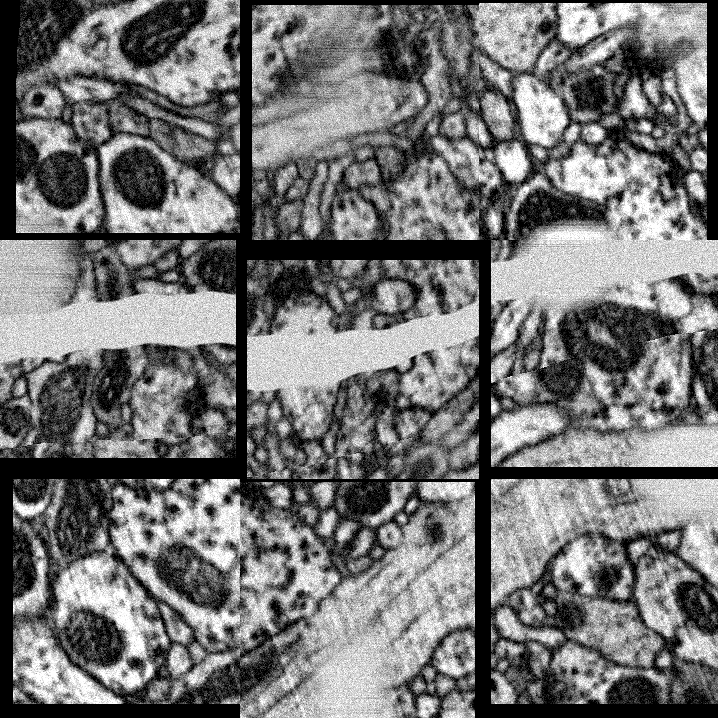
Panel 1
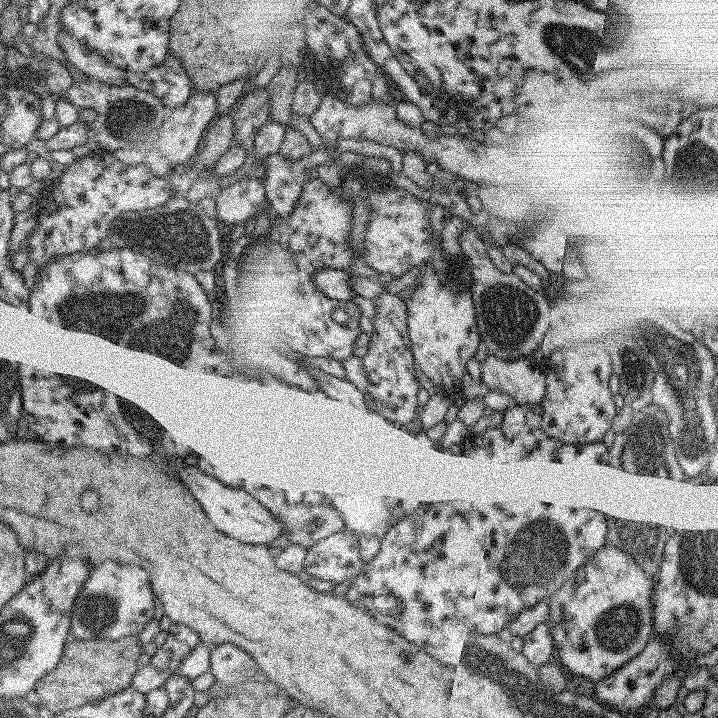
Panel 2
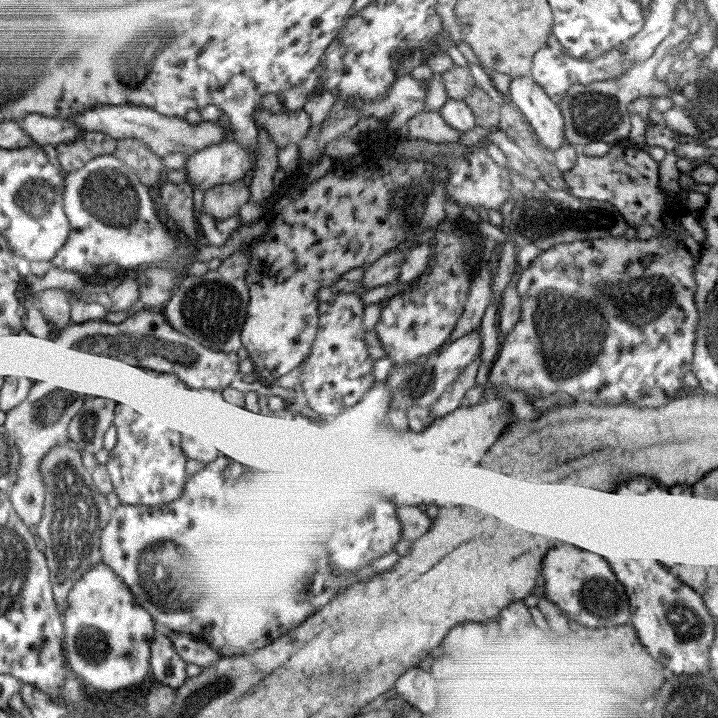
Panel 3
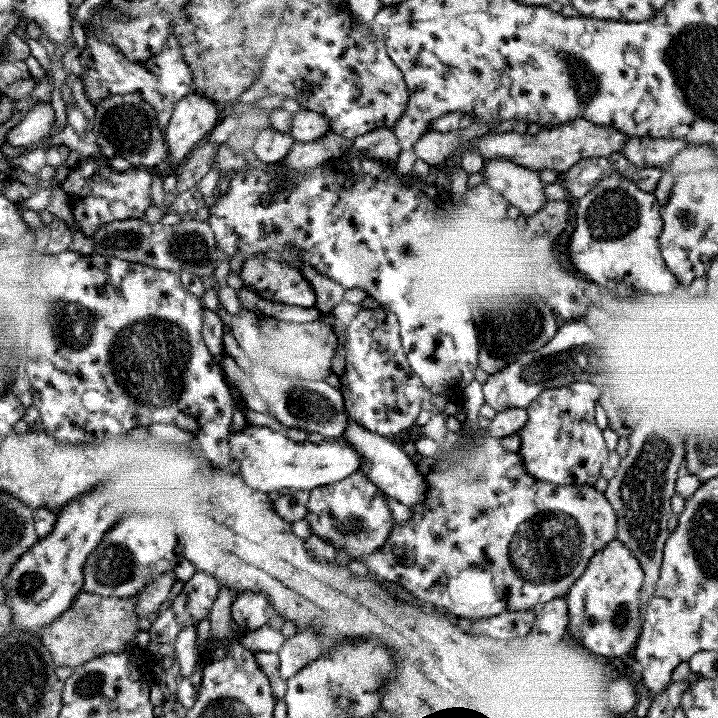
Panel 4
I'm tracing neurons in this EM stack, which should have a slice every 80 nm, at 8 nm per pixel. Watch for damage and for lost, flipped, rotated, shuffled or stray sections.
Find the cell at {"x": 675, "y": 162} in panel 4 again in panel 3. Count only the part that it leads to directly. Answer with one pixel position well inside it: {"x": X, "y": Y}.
{"x": 9, "y": 136}

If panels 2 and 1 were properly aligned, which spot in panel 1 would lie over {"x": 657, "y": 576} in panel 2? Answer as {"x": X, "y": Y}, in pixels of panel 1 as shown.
{"x": 55, "y": 580}

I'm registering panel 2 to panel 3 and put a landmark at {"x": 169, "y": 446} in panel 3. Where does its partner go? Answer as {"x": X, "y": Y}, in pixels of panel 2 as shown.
{"x": 552, "y": 388}

